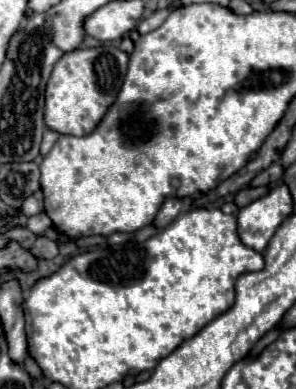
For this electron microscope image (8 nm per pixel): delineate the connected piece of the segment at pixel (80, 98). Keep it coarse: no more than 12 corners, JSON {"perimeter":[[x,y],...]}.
{"perimeter":[[113,44],[61,56],[45,124],[89,134],[117,98],[129,56]]}

